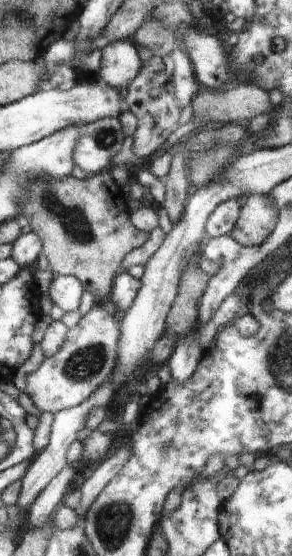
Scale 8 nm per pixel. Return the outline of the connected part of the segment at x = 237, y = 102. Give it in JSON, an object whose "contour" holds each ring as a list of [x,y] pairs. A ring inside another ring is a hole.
{"contour":[[[239,84],[230,90],[209,91],[200,86],[199,92],[190,103],[193,107],[193,123],[195,130],[217,127],[225,123],[248,123],[262,114],[271,115],[275,110],[271,105],[270,92],[257,87],[255,84]]]}

